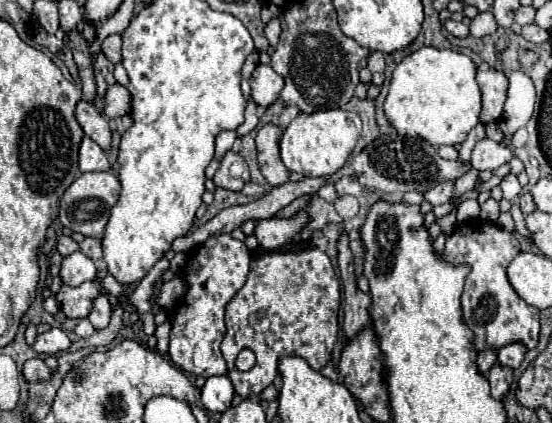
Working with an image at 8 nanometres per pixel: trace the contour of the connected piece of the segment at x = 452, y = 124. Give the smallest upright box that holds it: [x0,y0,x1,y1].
[385,47,481,147]

